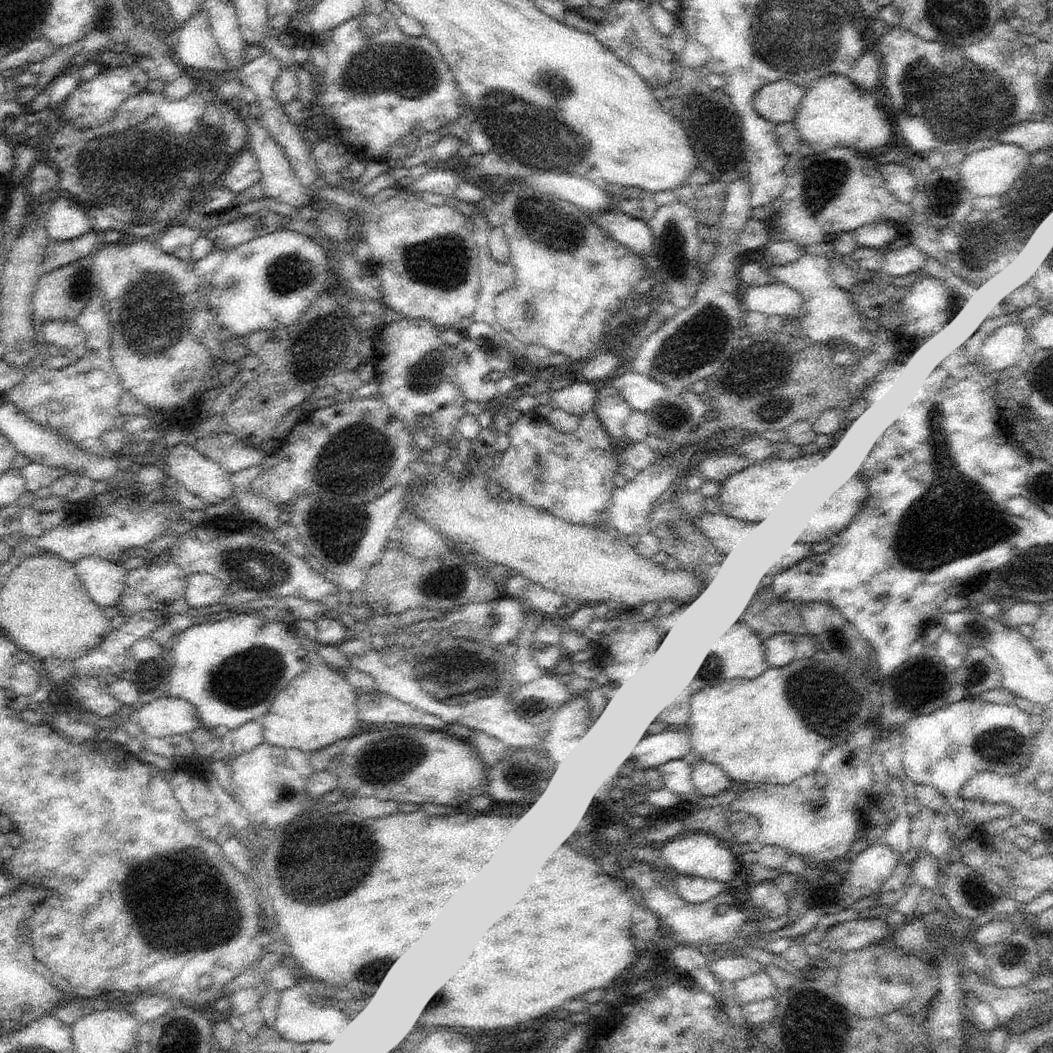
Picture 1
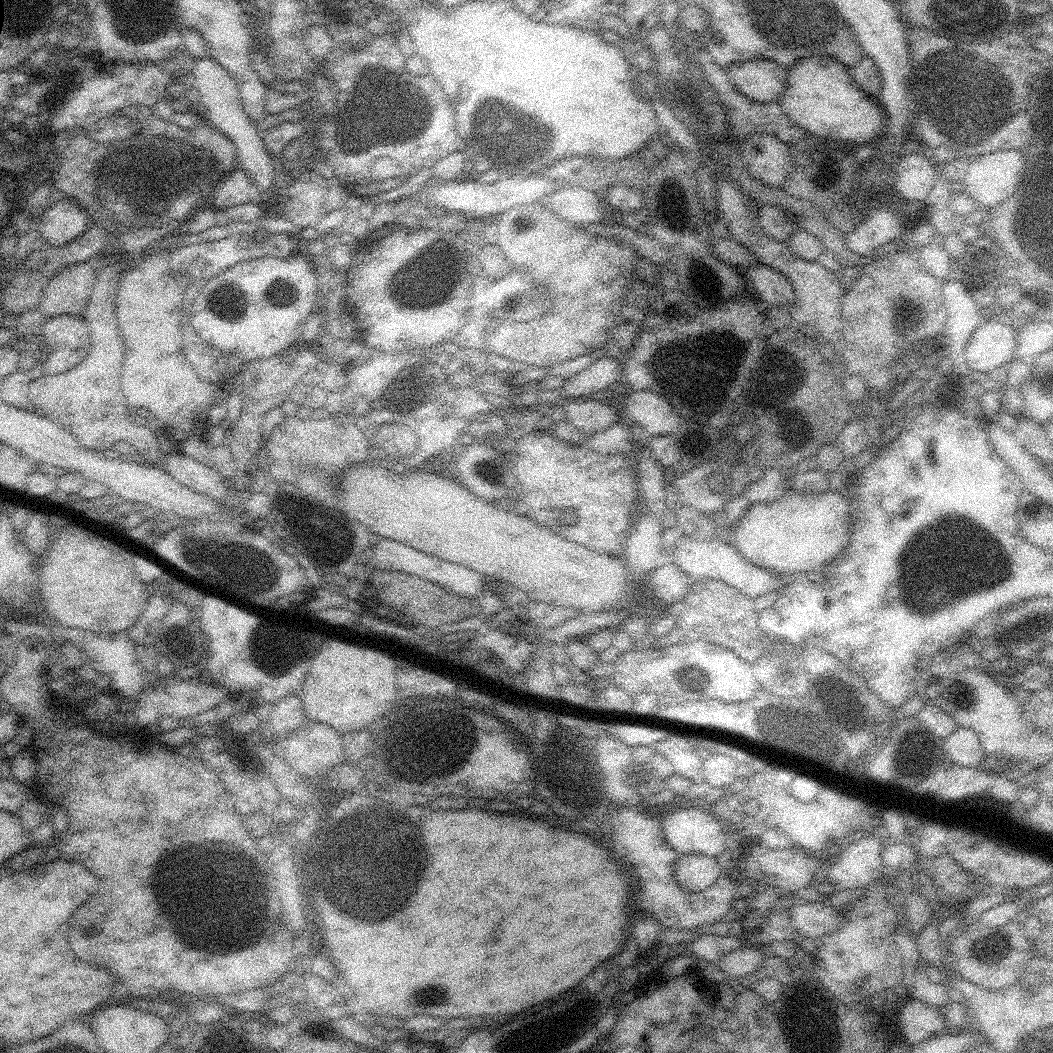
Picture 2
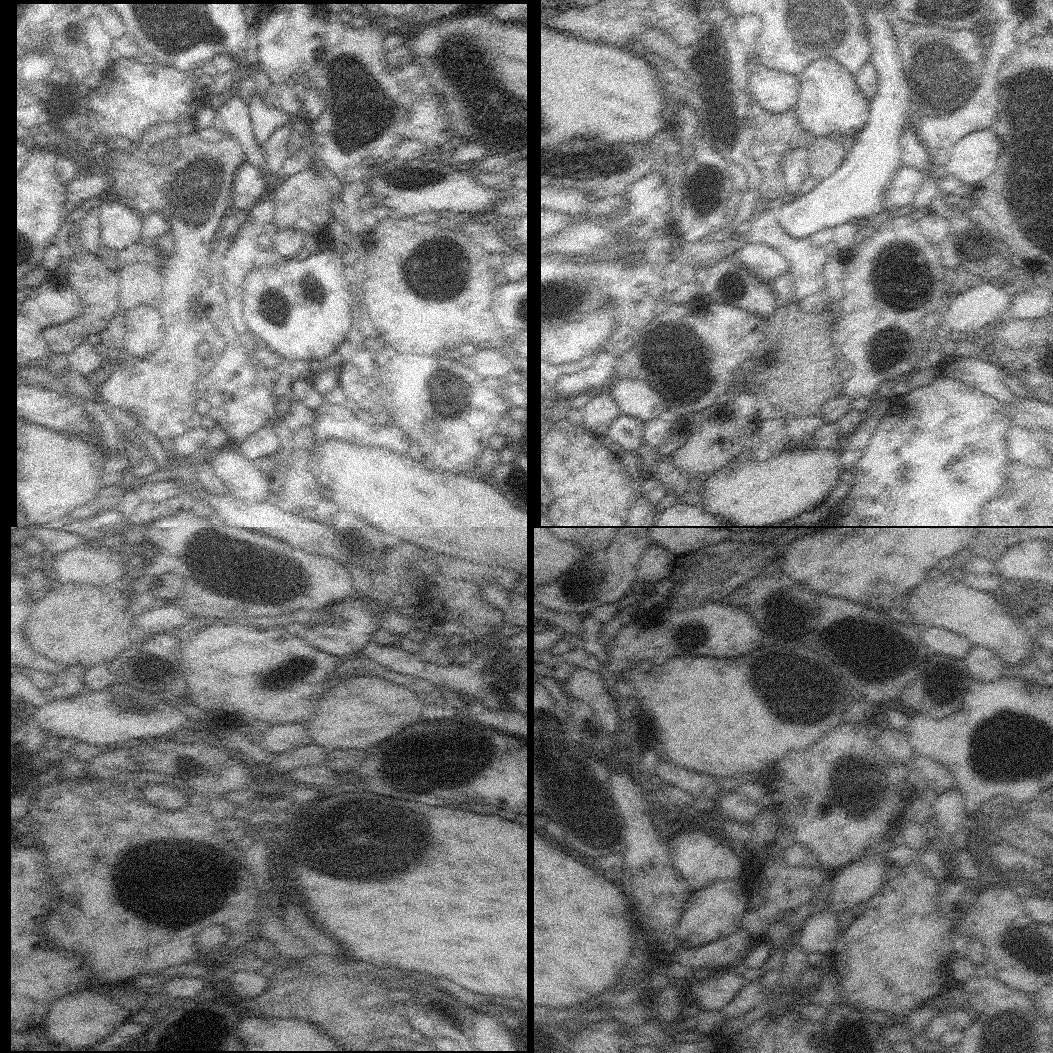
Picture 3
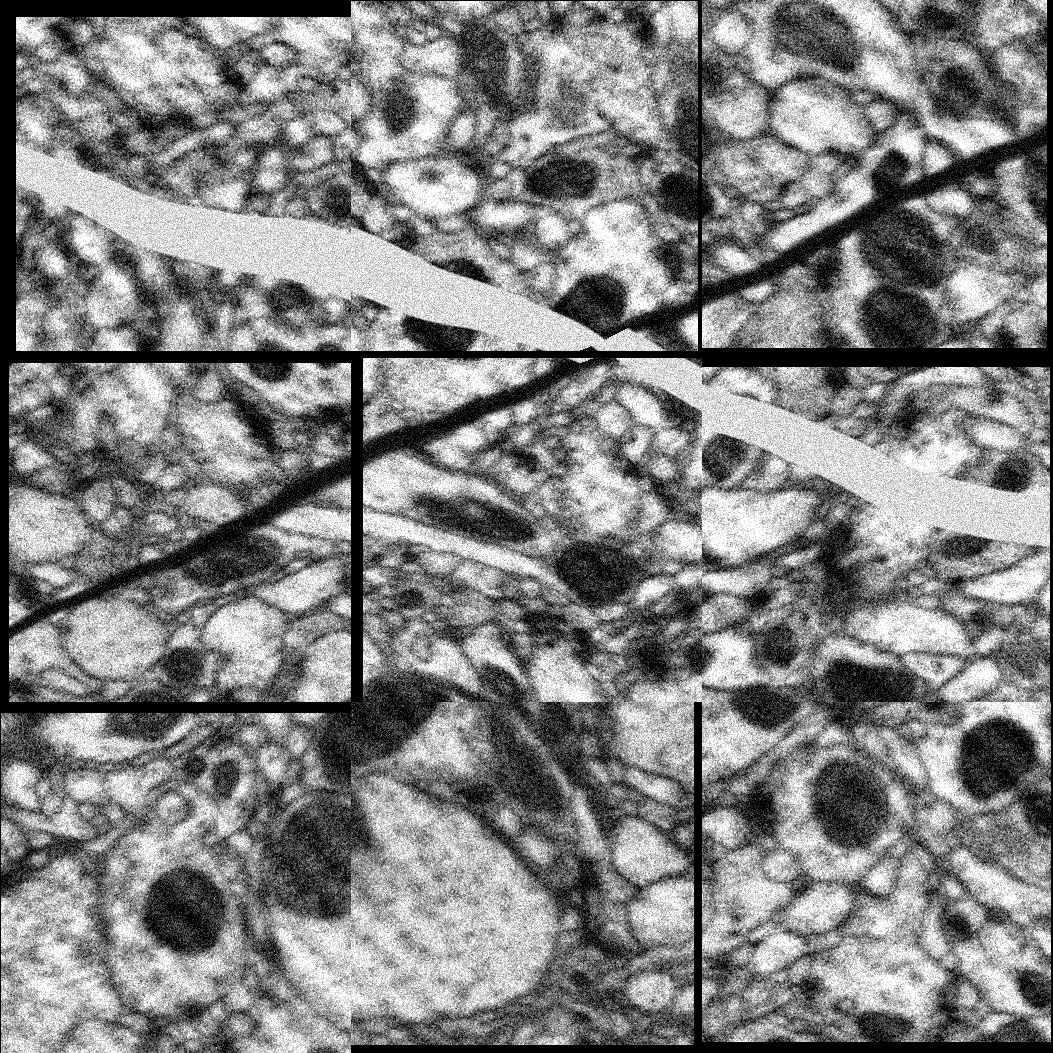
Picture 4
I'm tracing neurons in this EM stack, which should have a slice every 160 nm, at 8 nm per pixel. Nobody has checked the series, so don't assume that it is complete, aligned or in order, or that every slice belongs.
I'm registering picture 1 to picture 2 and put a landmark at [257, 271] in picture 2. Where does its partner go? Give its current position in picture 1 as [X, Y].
[272, 247]

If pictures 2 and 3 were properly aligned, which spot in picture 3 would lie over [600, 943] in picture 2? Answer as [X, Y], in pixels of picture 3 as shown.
[620, 981]

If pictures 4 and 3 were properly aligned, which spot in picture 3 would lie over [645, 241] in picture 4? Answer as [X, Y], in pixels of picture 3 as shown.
[661, 225]

